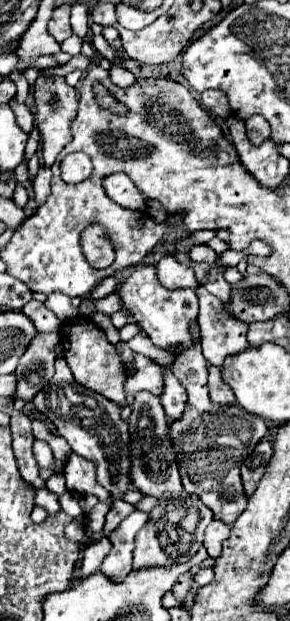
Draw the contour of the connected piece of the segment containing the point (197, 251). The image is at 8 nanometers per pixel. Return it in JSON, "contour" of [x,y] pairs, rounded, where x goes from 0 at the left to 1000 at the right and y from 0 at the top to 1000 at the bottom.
{"contour":[[[676,393],[662,403],[655,403],[655,419],[662,422],[717,422],[717,425],[731,425],[731,422],[745,422],[745,406],[724,399],[724,396],[710,396],[710,393]]]}

